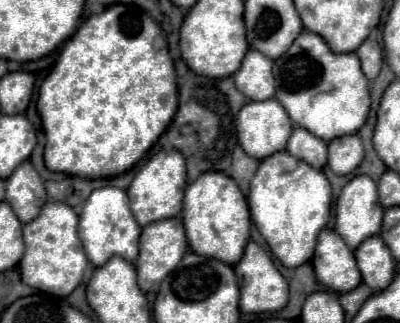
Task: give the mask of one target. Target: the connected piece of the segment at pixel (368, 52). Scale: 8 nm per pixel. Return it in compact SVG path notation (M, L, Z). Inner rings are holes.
M368 38L358 50L356 56L360 58L362 70L366 74L368 80L374 80L380 74L382 68L382 48L378 46L378 42L374 38Z

